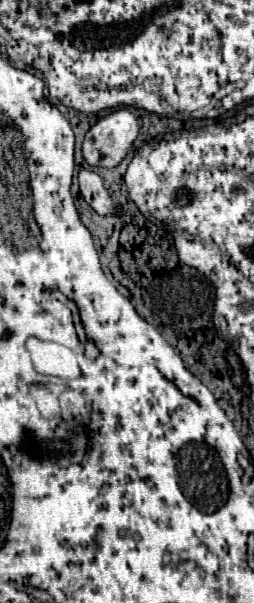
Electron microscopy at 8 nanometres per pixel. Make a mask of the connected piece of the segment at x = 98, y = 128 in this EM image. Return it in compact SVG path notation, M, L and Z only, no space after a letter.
M118 108L100 118L84 136L82 154L90 166L114 168L132 150L140 124L128 108Z

